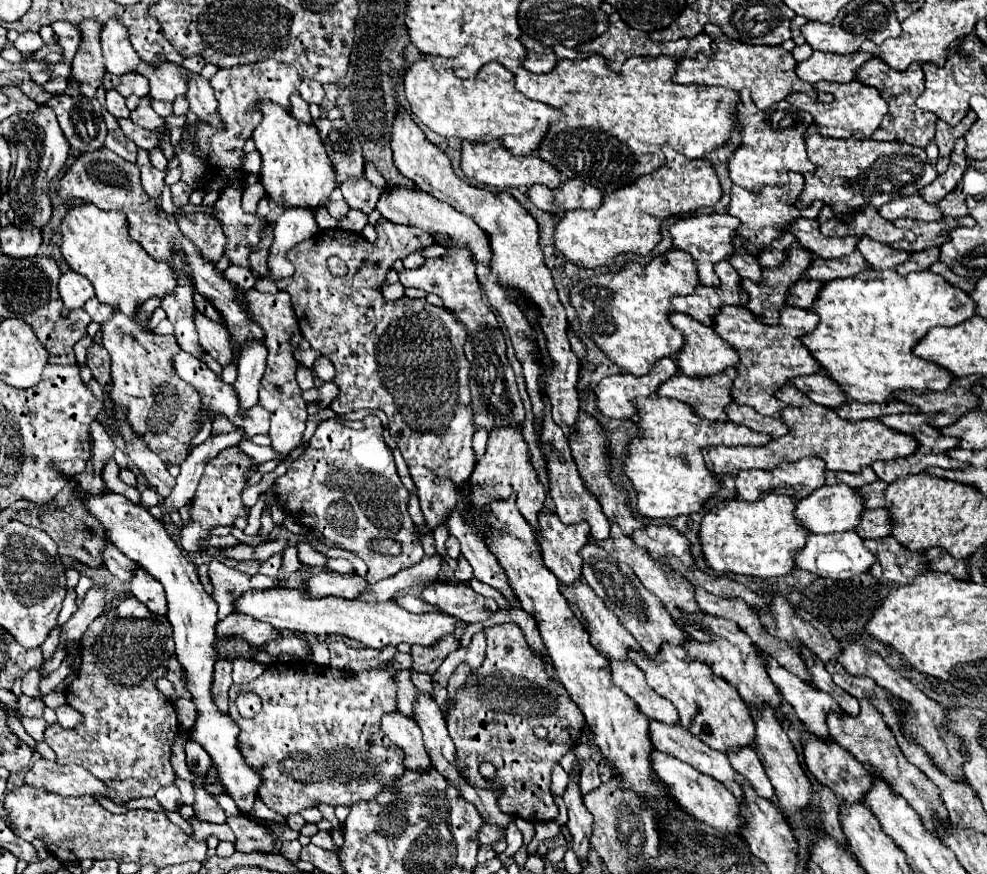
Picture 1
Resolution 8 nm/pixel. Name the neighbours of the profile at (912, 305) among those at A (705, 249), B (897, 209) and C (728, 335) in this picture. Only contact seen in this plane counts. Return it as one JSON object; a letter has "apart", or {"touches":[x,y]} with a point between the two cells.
{"A":"apart","B":"apart","C":{"touches":[807,333]}}

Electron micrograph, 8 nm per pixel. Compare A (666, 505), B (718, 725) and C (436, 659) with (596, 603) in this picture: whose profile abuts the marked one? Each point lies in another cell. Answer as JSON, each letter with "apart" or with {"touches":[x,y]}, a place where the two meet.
{"A":"apart","B":{"touches":[634,651]},"C":"apart"}

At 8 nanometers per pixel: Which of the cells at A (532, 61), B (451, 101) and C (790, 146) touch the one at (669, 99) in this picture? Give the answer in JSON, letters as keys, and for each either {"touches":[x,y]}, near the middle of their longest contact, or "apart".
{"A":{"touches":[540,73]},"B":{"touches":[541,102]},"C":{"touches":[736,109]}}

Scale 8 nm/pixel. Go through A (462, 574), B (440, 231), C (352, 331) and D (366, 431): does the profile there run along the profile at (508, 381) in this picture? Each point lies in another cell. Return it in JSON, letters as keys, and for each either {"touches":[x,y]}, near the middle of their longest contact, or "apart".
{"A":"apart","B":{"touches":[465,250]},"C":{"touches":[466,359]},"D":"apart"}

